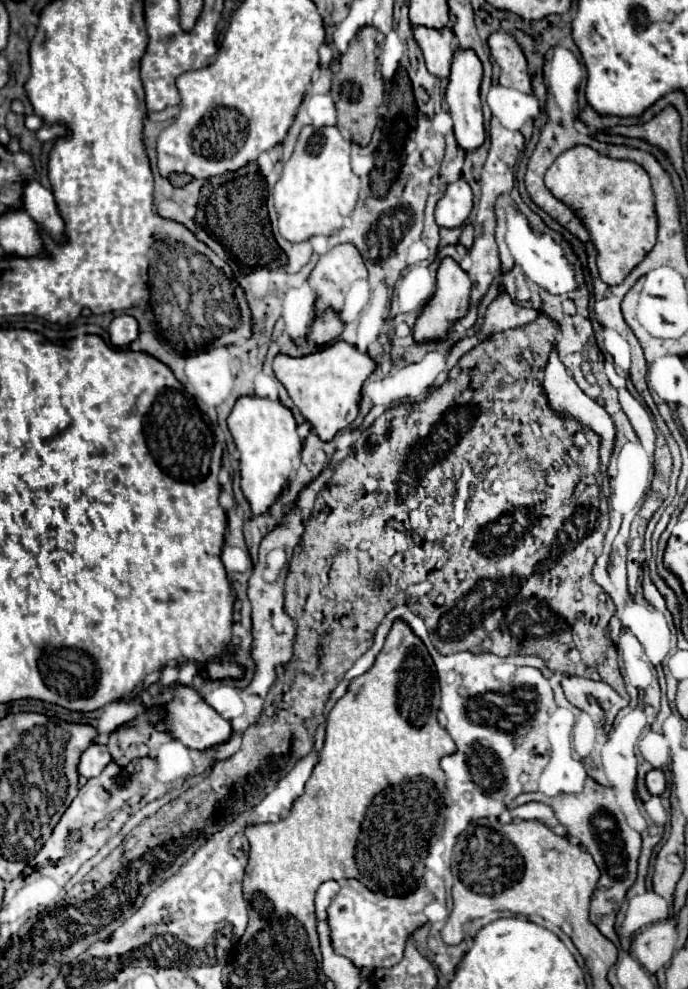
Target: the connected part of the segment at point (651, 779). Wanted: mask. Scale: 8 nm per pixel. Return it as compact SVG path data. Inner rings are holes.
M651 769L645 781L647 781L647 789L651 795L661 795L665 791L665 775L661 769Z

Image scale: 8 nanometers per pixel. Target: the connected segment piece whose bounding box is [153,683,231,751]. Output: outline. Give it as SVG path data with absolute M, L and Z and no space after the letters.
M173 683L169 687L159 687L159 693L163 693L163 691L169 691L171 699L161 701L161 709L165 711L165 717L161 717L157 723L153 723L153 727L157 731L169 733L173 739L181 741L185 747L201 749L201 751L207 747L213 747L213 745L221 745L229 739L229 735L231 735L229 721L219 717L217 711L211 709L195 689L181 685L181 683Z

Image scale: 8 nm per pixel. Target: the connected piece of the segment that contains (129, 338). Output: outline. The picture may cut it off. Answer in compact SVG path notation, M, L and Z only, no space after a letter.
M117 315L109 325L111 343L117 347L127 347L139 335L139 323L131 315Z

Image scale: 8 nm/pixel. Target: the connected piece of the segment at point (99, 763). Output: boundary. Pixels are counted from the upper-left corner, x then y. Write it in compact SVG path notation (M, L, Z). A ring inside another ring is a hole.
M93 743L83 755L81 755L81 763L79 763L79 773L87 779L101 775L101 771L113 761L107 745L99 745Z

